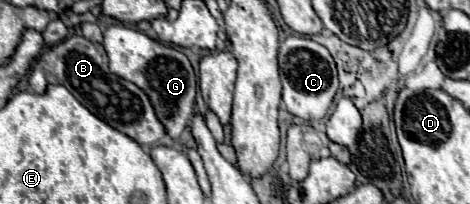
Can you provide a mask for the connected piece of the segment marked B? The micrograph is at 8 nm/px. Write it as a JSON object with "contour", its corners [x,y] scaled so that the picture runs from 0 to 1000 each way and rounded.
{"contour":[[[153,167],[140,196],[94,245],[64,333],[60,402],[77,461],[89,461],[98,441],[98,412],[140,422],[174,520],[183,520],[196,559],[204,559],[238,627],[277,667],[298,716],[328,716],[353,667],[353,627],[345,618],[345,598],[336,598],[328,520],[319,520],[311,451],[281,402],[268,402],[238,363],[230,343],[230,275],[221,225],[213,206],[191,206],[170,167]]]}

